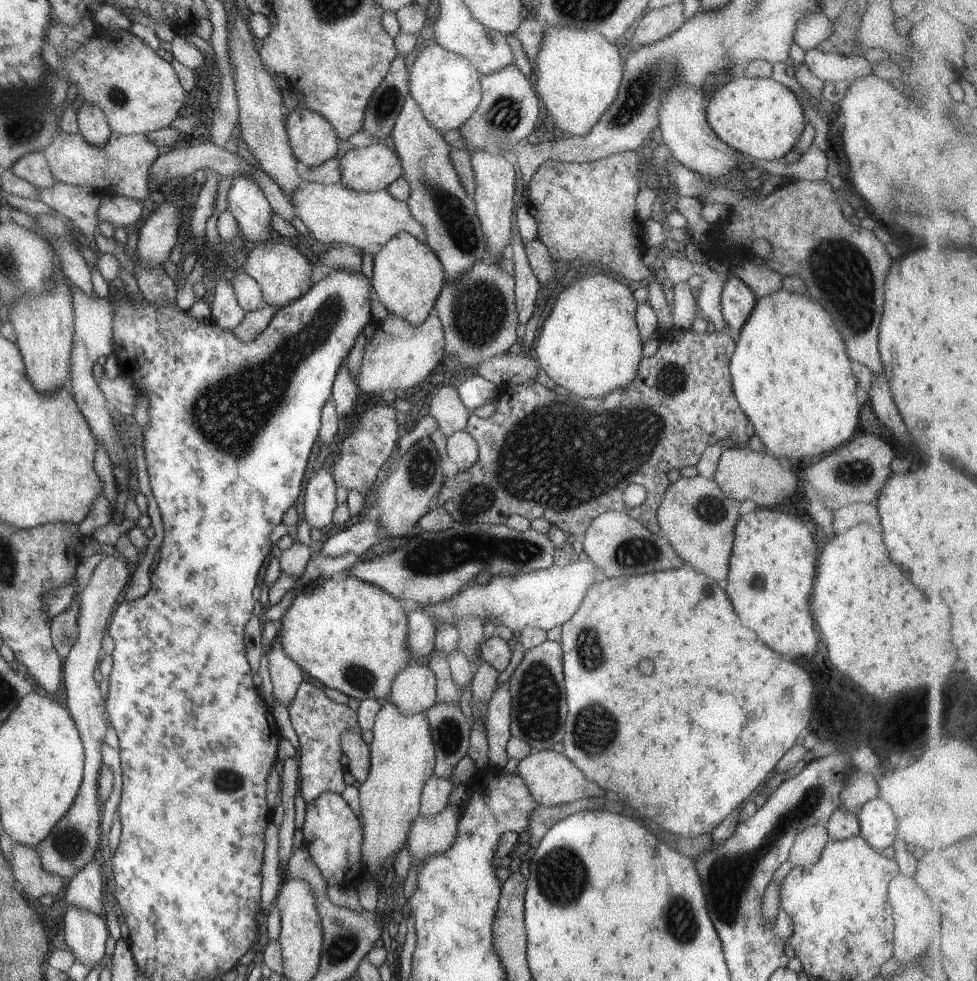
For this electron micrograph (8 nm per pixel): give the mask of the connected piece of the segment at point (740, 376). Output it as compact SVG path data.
M779 289L755 300L753 310L739 329L739 336L729 359L733 396L753 426L765 452L789 460L813 458L831 452L851 438L861 406L857 405L857 381L851 372L845 342L831 316L817 300L807 294Z

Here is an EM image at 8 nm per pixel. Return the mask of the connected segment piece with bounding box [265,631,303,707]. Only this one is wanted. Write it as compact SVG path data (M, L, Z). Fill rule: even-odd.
M277 632L275 640L271 642L269 652L265 652L267 670L272 684L272 696L283 706L289 706L289 700L293 700L293 694L297 692L300 682L303 680L302 670L285 656L281 644L279 644L281 632Z

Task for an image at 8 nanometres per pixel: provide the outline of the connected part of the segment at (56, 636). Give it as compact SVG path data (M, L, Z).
M76 593L67 610L59 612L50 620L50 639L61 660L65 660L77 640L77 614L79 614L79 594Z

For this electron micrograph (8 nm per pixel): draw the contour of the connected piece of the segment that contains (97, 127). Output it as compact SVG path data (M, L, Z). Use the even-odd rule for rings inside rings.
M81 105L76 112L78 132L89 143L103 148L111 134L105 114L97 107Z

